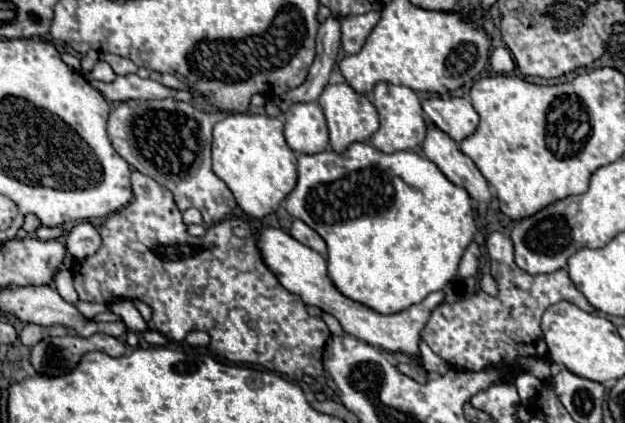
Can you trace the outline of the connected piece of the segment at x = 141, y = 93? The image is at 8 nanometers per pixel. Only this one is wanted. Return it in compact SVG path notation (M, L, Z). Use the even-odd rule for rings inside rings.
M126 74L116 76L112 82L98 82L90 80L90 84L108 100L108 102L124 102L124 100L154 100L154 98L178 98L178 100L190 100L190 92L174 92L160 82L154 80L142 80L138 74Z

